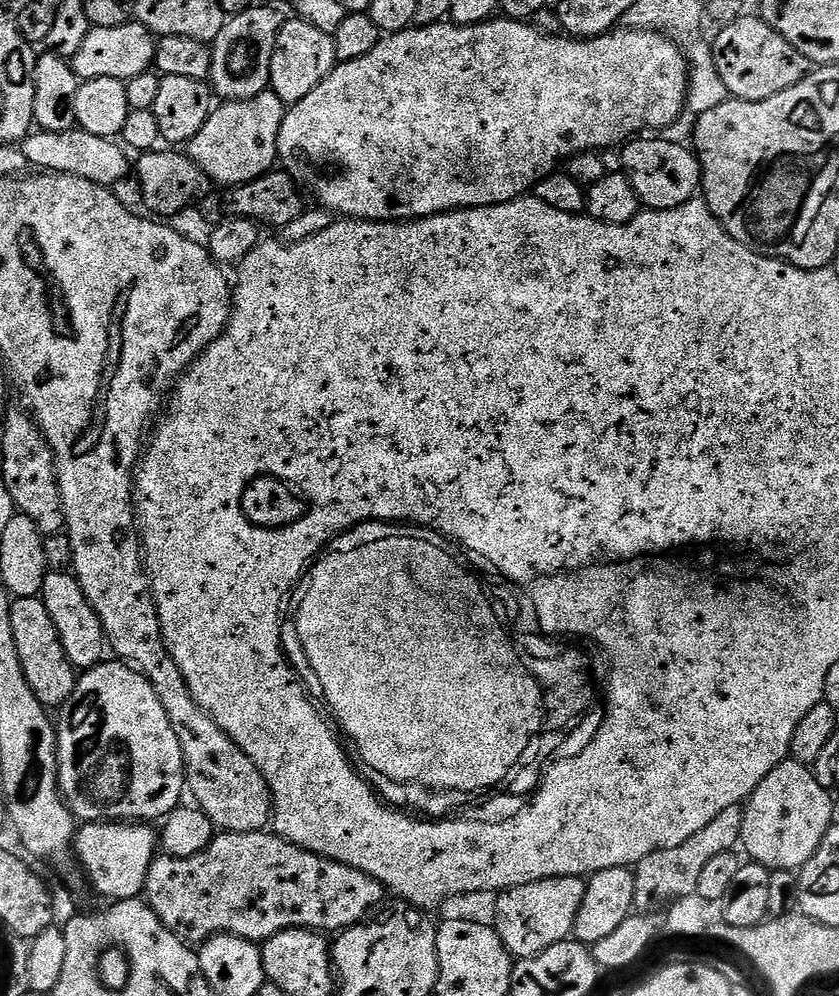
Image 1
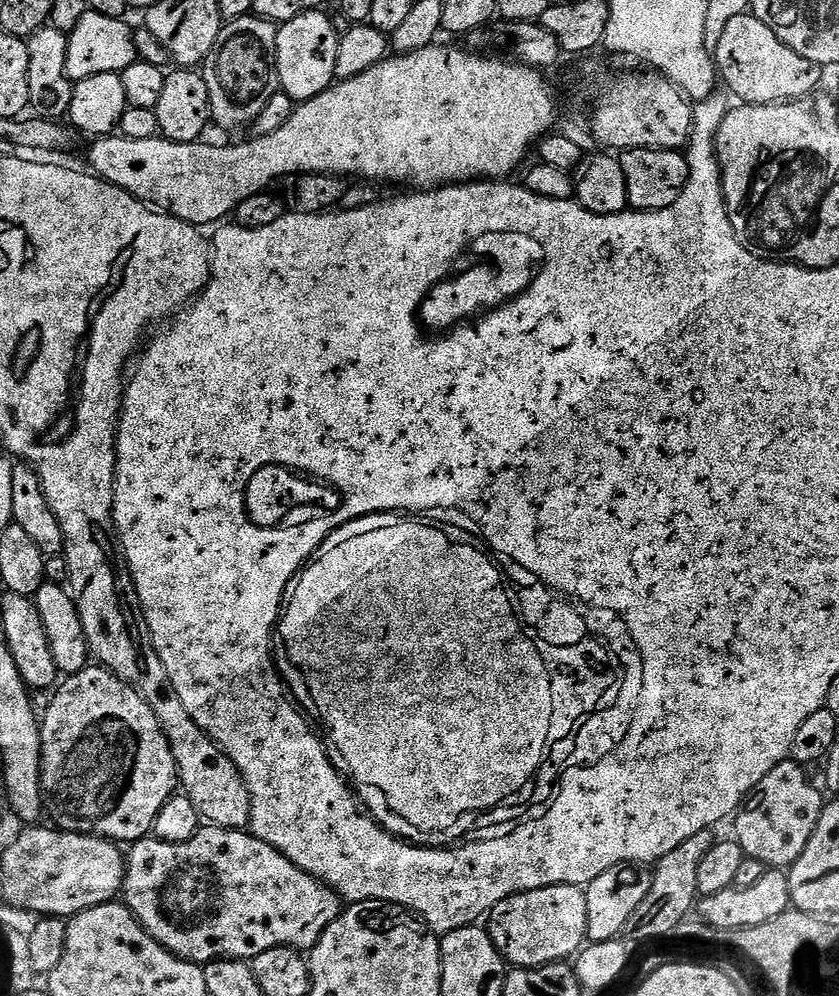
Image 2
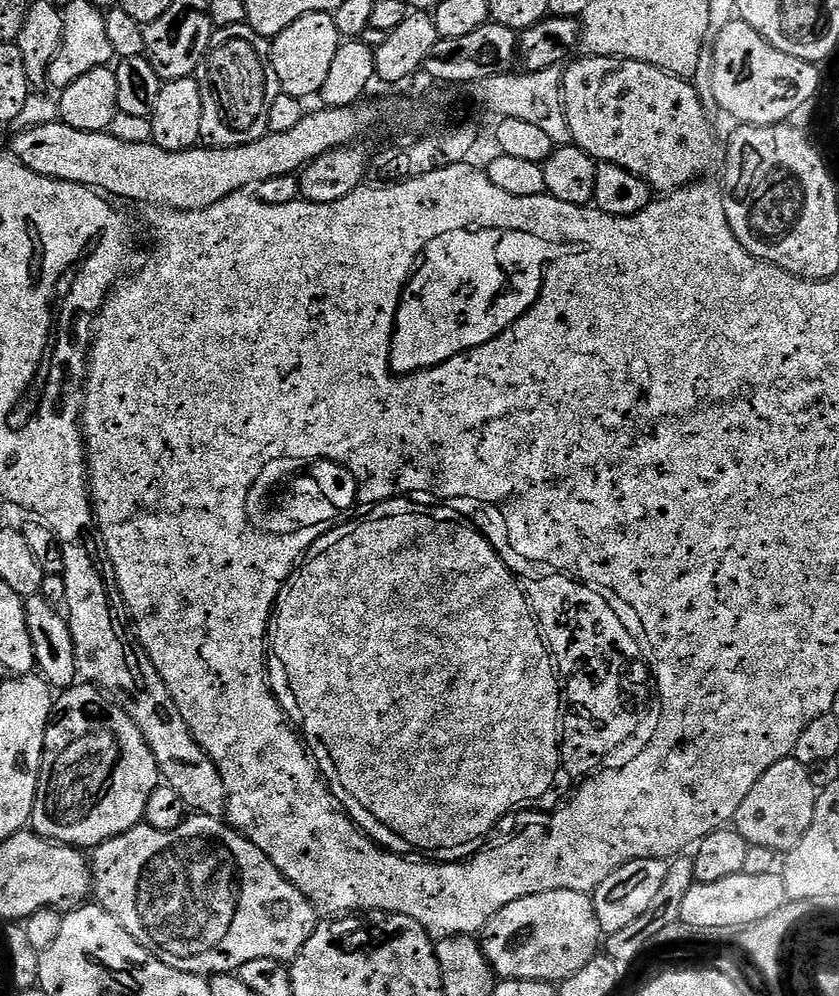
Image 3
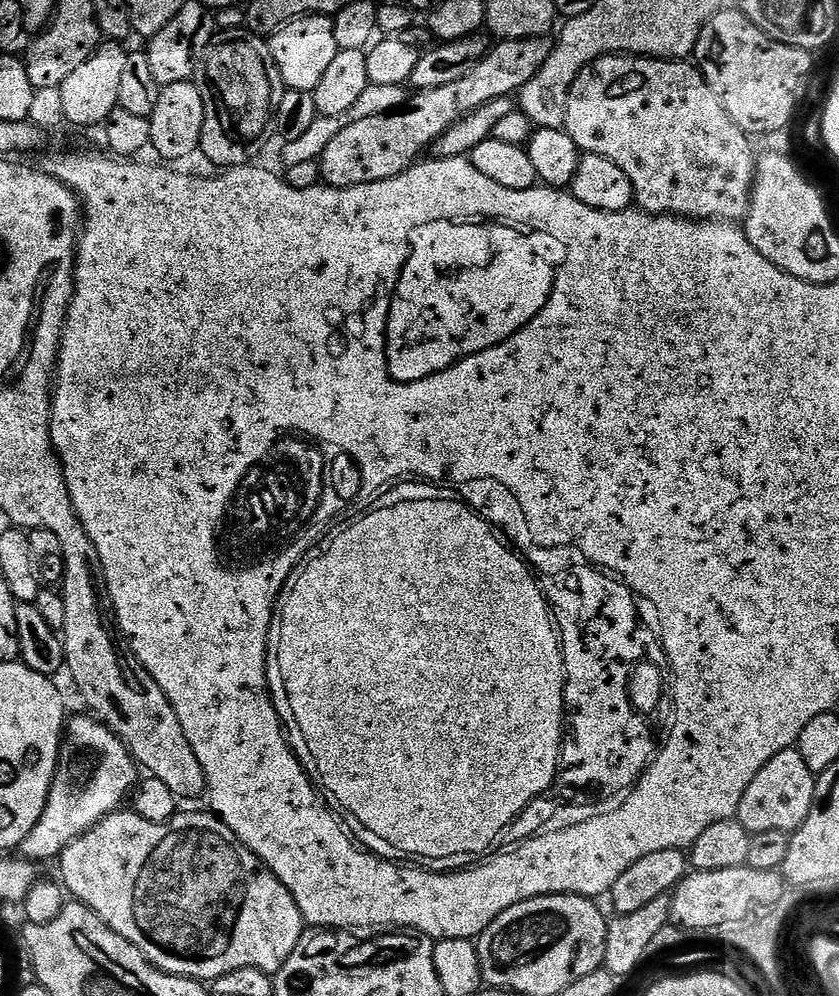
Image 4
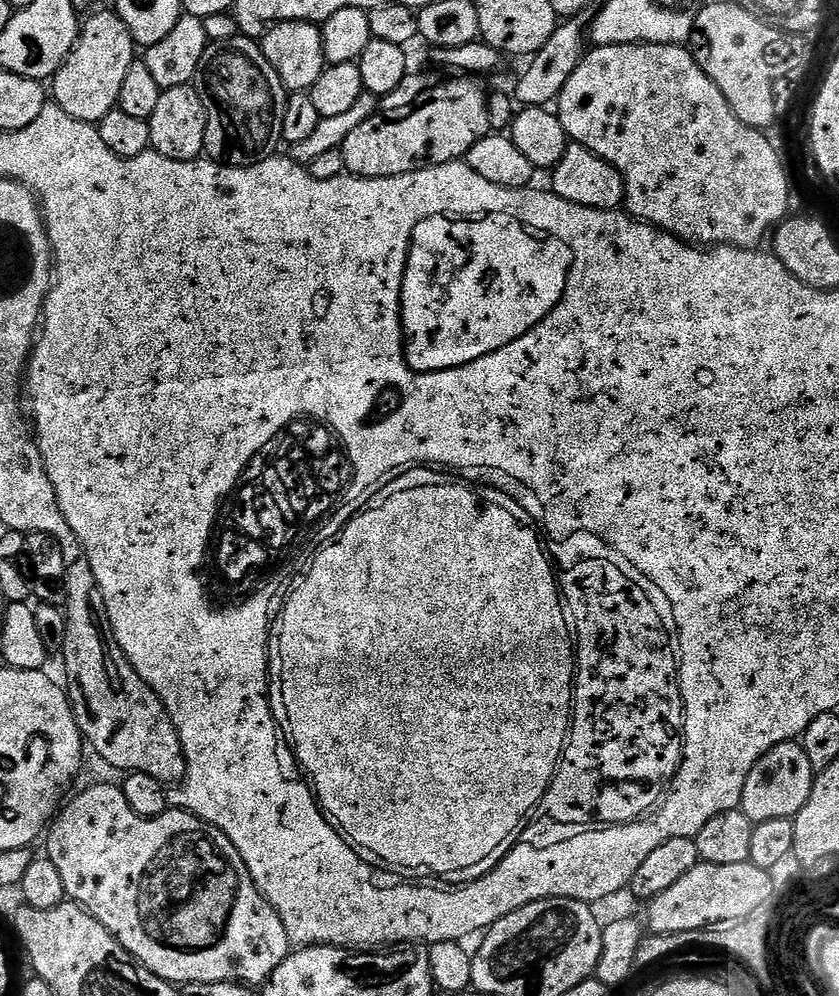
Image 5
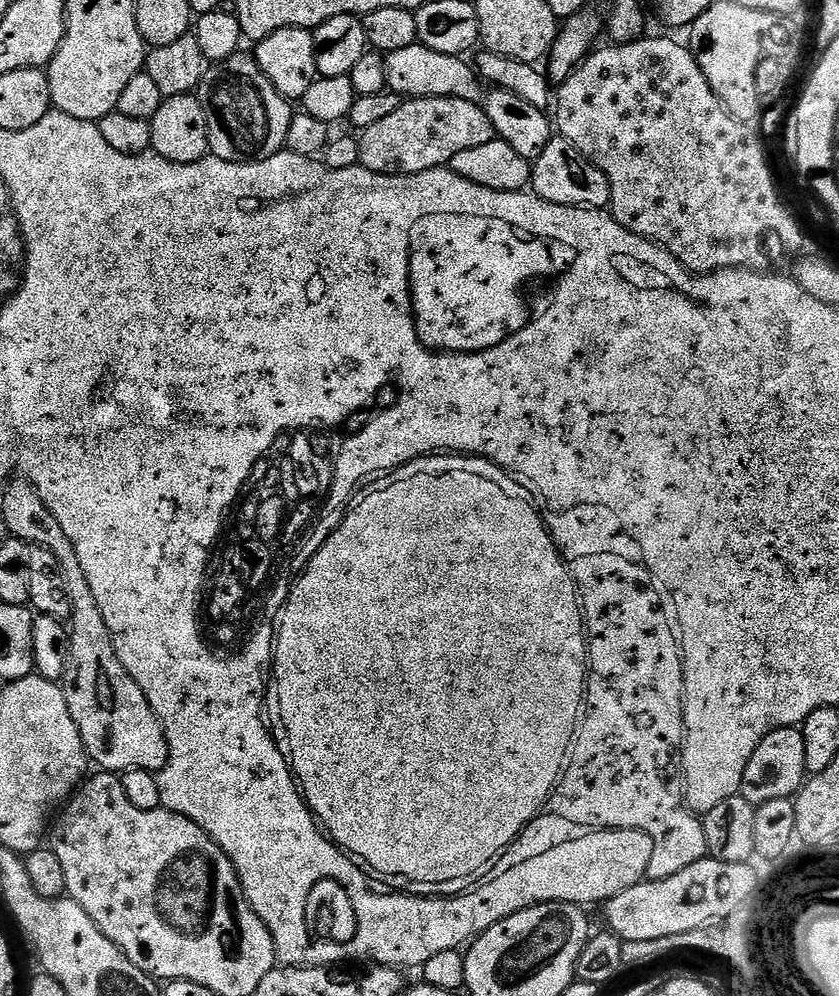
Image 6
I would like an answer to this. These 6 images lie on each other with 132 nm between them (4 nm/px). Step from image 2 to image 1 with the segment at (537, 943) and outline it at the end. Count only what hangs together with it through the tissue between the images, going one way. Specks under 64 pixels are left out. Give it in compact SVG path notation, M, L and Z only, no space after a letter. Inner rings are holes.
M578 876L546 878L526 886L505 888L495 897L496 933L514 958L525 960L534 954L542 954L542 950L550 950L550 946L572 936L574 918L578 918L578 906L582 906L585 894L586 883Z

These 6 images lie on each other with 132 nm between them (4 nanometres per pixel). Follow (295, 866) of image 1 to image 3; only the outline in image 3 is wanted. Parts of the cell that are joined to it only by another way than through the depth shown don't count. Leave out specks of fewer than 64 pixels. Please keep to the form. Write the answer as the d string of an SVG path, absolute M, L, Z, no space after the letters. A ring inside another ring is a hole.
M189 815L174 830L154 830L150 825L141 822L126 834L118 834L114 838L102 842L97 848L91 849L90 867L92 869L91 895L94 897L95 903L99 904L101 908L105 908L110 914L114 914L114 918L118 918L118 922L122 922L126 934L130 934L130 938L134 938L134 942L138 942L138 946L150 950L150 954L154 954L154 958L158 958L158 962L166 962L166 966L170 966L174 970L182 970L195 976L211 978L221 974L236 974L239 973L242 966L246 966L246 962L254 962L254 958L291 962L302 950L302 946L306 946L310 934L314 934L318 923L317 910L308 901L306 894L302 894L302 890L295 888L278 870L278 866L274 866L274 862L270 862L270 858L266 858L266 854L262 854L262 850L258 850L258 846L254 846L254 842L250 842L245 836L240 835L223 819L214 816Z

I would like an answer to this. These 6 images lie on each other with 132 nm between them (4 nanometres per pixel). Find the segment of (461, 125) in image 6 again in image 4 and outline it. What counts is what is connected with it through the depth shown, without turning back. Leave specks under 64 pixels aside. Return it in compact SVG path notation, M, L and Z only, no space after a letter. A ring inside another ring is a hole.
M548 36L518 38L517 40L497 39L495 43L493 48L491 45L485 51L478 66L474 66L474 70L470 70L470 74L466 74L466 78L458 78L458 82L446 82L446 86L417 91L407 103L394 109L393 112L365 118L335 135L318 159L321 181L329 188L349 188L370 182L382 182L386 178L394 178L398 174L402 174L431 149L432 143L437 138L446 134L446 130L450 130L456 122L464 120L474 110L478 110L478 106L486 106L503 96L515 97L520 88L526 86L526 82L530 82L530 78L534 78L534 74L538 74L538 70L542 70L542 66L546 66L546 58L550 58L553 45L553 41Z

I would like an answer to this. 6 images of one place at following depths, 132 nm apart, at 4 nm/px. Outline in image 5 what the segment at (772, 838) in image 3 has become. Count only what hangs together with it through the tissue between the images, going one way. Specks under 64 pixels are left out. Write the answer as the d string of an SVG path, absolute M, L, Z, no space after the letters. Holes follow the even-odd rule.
M794 740L782 742L763 753L754 770L750 770L746 786L742 786L739 809L754 826L774 818L792 820L802 810L802 806L806 806L816 777L817 773L810 766L810 758L806 758L803 743Z

